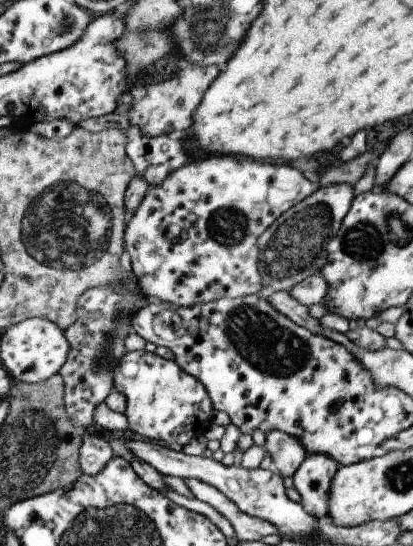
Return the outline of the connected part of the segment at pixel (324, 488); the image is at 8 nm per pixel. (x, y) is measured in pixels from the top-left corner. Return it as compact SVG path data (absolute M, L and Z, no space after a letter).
M308 454L292 475L293 488L312 518L327 516L330 481L338 469L339 466L326 455Z

